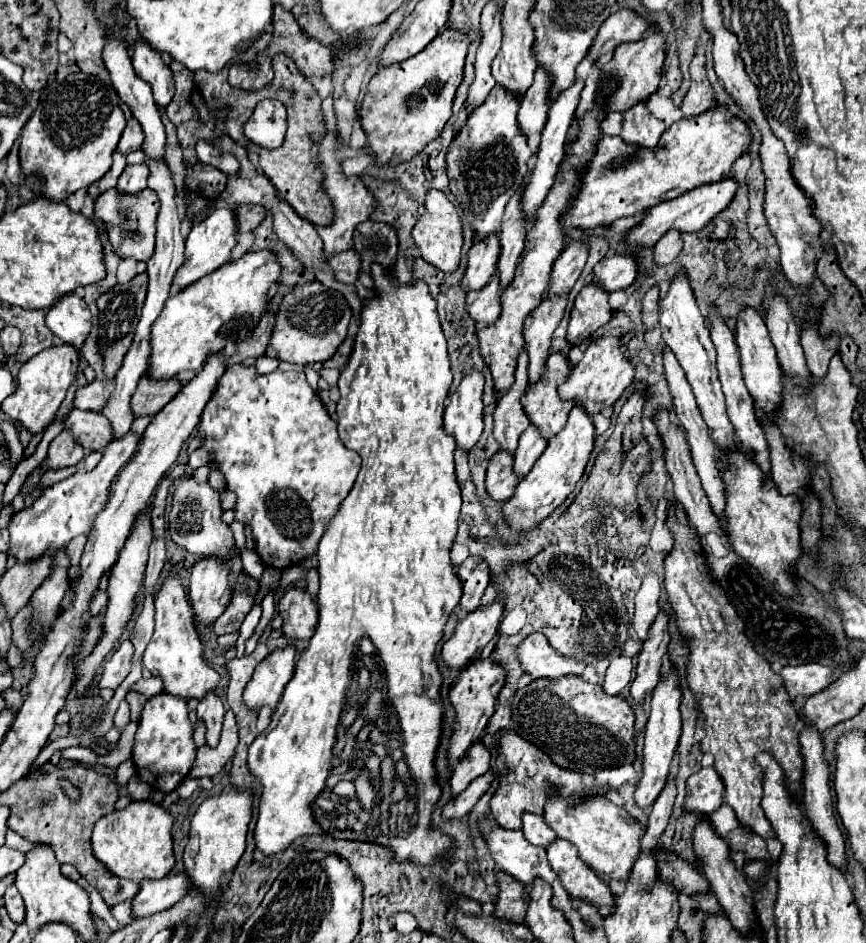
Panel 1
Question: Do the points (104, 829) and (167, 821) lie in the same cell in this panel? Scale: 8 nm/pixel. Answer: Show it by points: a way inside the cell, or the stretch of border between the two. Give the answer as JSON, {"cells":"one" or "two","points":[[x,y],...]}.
{"cells":"one","points":[[111,834],[120,824]]}

